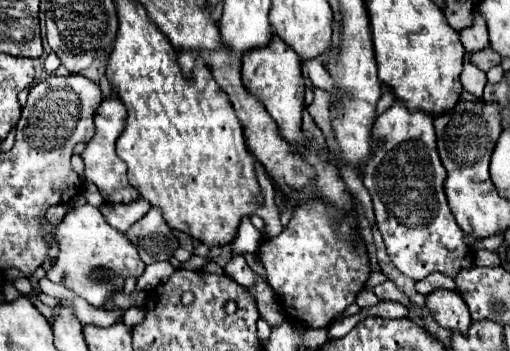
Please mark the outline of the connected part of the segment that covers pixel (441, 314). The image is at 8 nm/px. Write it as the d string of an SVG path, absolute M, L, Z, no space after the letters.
M438 288L426 294L426 308L442 328L468 332L468 324L472 322L472 318L458 292Z

